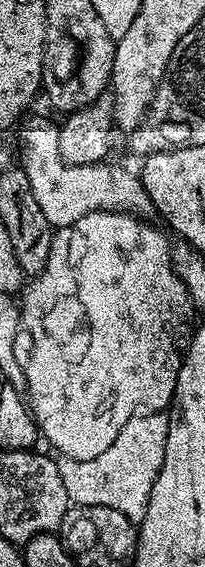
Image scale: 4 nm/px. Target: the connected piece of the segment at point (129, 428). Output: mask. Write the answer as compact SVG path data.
M141 412L118 432L118 440L94 460L74 460L63 456L56 458L62 484L68 493L69 503L78 506L105 506L122 512L134 524L146 516L150 500L150 488L158 480L158 472L166 456L166 436L168 435L169 415L164 412Z

